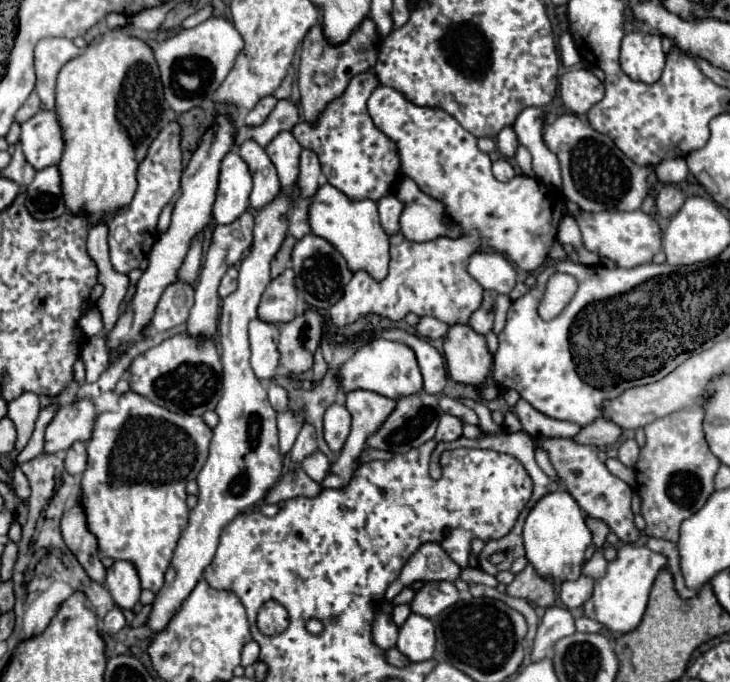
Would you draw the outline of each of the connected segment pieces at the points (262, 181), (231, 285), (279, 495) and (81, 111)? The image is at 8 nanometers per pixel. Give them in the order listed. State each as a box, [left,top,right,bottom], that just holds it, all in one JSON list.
[[237,139,281,209],[219,267,237,299],[263,467,323,503],[55,27,163,223]]

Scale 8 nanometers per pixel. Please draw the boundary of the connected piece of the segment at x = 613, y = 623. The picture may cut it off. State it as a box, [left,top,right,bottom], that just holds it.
[583,545,667,633]

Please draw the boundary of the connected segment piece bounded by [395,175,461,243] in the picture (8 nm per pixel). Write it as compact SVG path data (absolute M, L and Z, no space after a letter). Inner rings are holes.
M401 175L395 183L395 197L405 205L399 225L409 241L431 241L439 235L457 237L461 229L445 215L443 203L425 195L411 177Z

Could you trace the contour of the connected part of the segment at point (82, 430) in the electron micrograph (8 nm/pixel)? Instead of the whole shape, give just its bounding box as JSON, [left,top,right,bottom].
[43,399,95,453]

